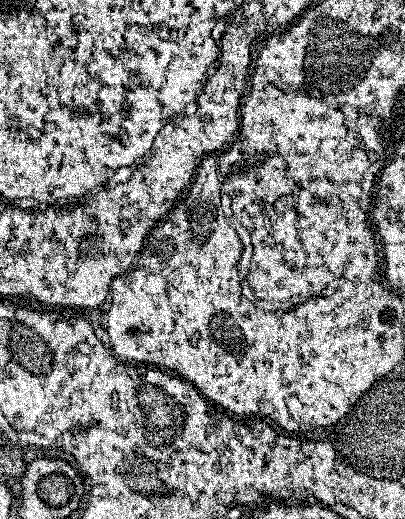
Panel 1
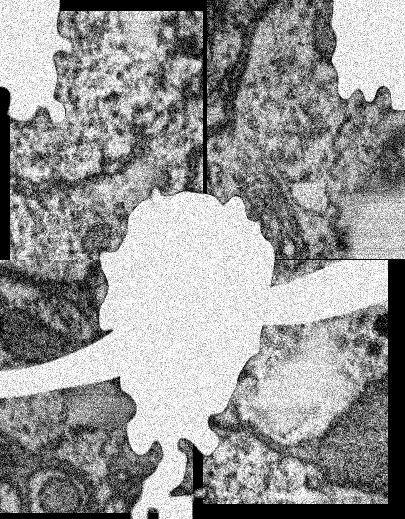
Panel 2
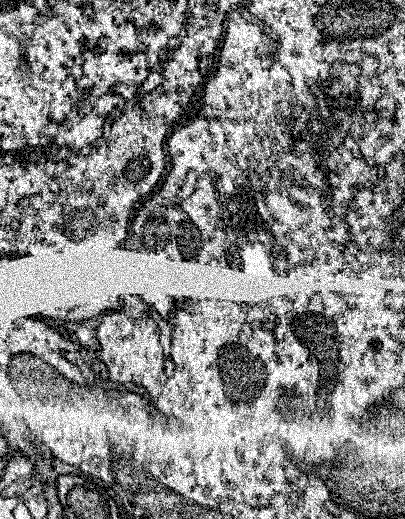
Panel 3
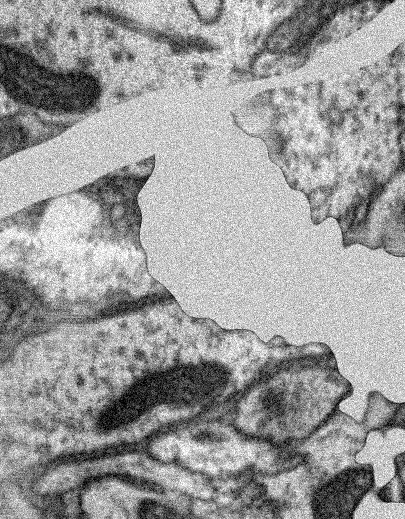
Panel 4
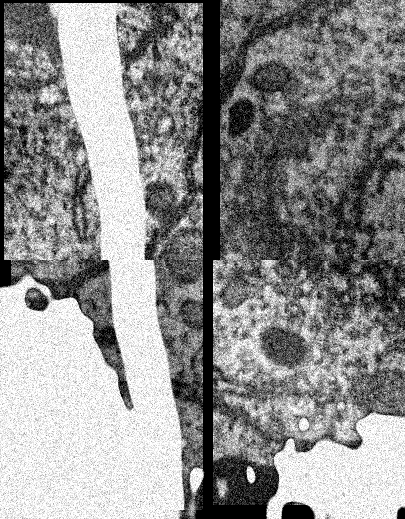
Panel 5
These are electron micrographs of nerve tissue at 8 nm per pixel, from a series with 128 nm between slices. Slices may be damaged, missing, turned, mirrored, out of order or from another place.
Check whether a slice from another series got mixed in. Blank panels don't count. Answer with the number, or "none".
4

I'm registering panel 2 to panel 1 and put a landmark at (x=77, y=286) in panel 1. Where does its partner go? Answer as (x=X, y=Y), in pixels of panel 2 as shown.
(x=63, y=265)

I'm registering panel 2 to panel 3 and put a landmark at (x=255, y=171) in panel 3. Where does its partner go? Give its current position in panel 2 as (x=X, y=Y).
(x=266, y=169)

